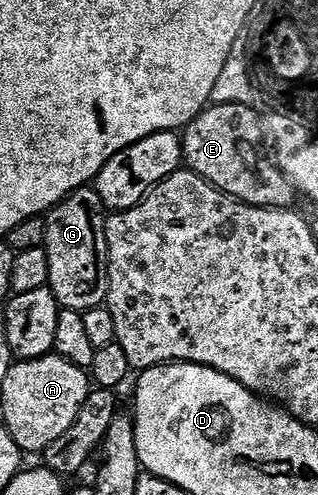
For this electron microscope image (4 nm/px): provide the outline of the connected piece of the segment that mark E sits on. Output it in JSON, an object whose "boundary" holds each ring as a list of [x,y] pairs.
{"boundary":[[[226,102],[223,105],[212,105],[206,107],[195,119],[187,125],[183,132],[183,160],[188,171],[197,176],[203,177],[208,184],[213,184],[224,192],[226,196],[241,201],[243,204],[250,204],[256,208],[289,208],[292,205],[295,189],[293,183],[282,174],[272,159],[264,160],[257,153],[257,143],[261,136],[253,132],[253,120],[255,113],[245,105]]]}

